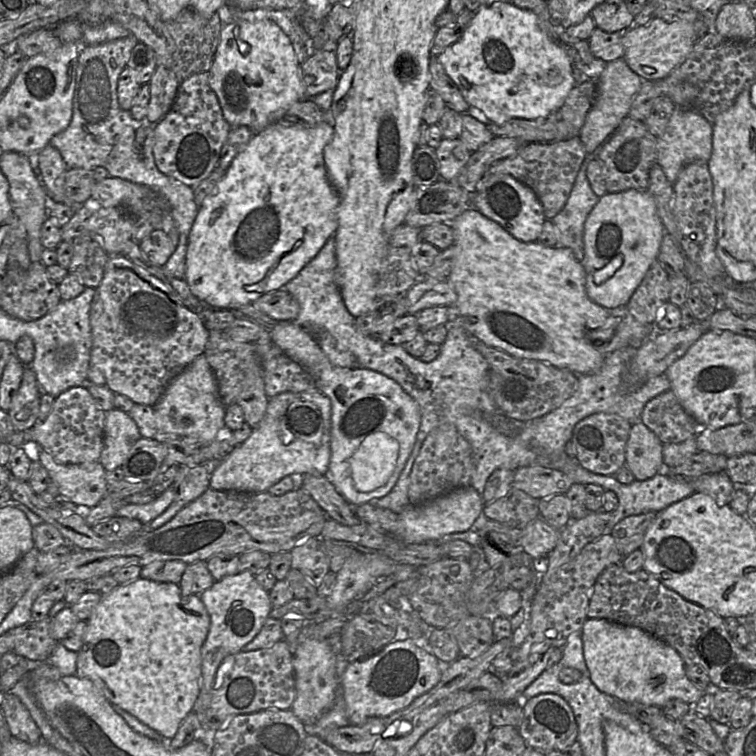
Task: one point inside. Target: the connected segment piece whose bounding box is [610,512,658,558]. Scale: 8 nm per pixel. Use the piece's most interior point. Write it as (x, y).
(628, 534)

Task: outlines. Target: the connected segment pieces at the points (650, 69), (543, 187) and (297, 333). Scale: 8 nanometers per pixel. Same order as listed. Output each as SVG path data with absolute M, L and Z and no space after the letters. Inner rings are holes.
M653 17L647 24L629 28L624 33L622 38L623 59L642 79L663 80L685 60L698 39L695 27L688 21L666 22Z
M579 137L551 143L529 143L516 155L496 161L486 175L509 174L529 187L540 201L546 219L551 220L565 206L586 156Z
M278 321L270 332L272 341L314 378L316 388L331 402L330 461L327 478L351 506L358 506L386 496L395 486L414 447L421 424L417 402L393 379L366 368L333 365L315 338L291 321Z

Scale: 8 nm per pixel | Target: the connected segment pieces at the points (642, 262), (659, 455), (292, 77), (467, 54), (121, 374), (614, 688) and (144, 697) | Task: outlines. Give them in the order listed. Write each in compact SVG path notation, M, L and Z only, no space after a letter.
M629 189L599 198L584 224L584 258L581 264L586 274L585 290L589 299L607 309L626 306L651 264L657 261L665 233L655 200L647 190Z
M642 422L632 424L626 444L625 464L638 481L646 481L664 469L663 443Z
M268 19L255 22L234 20L224 24L209 74L209 85L217 95L225 120L231 127L246 126L254 133L282 121L297 101L309 99L304 97L302 68L290 39L276 23Z
M494 2L478 8L462 37L447 47L438 61L458 87L467 103L482 111L490 123L501 125L510 119L545 119L560 109L577 85L579 73L568 53L554 44L539 27L535 13L511 2Z
M123 254L111 255L108 257L103 278L98 287L95 288L95 294L90 307L89 322L92 335L90 367L95 367L103 373L106 379L106 386L114 394L124 395L130 398L134 404L144 404L152 407L158 402L169 383L198 356L204 354L209 338L209 330L205 327L202 318L181 302L181 299L170 285L165 284L162 280L148 273L144 268L134 264Z
M587 618L581 629L583 654L594 685L624 702L663 707L671 699L695 704L706 694L686 676L681 655L665 641L633 626L607 619Z
M138 577L118 585L101 597L94 608L78 651L76 675L92 681L112 705L121 707L163 737L172 739L199 695L201 648L209 626L210 618L199 595L183 595L179 584Z

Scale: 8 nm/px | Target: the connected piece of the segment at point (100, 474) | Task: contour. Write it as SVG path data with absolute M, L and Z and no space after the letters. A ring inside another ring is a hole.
M44 450L39 454L39 461L48 471L51 480L58 486L59 494L67 497L83 512L85 512L85 509L91 509L96 506L107 492L106 470L99 461L81 464L61 464Z

